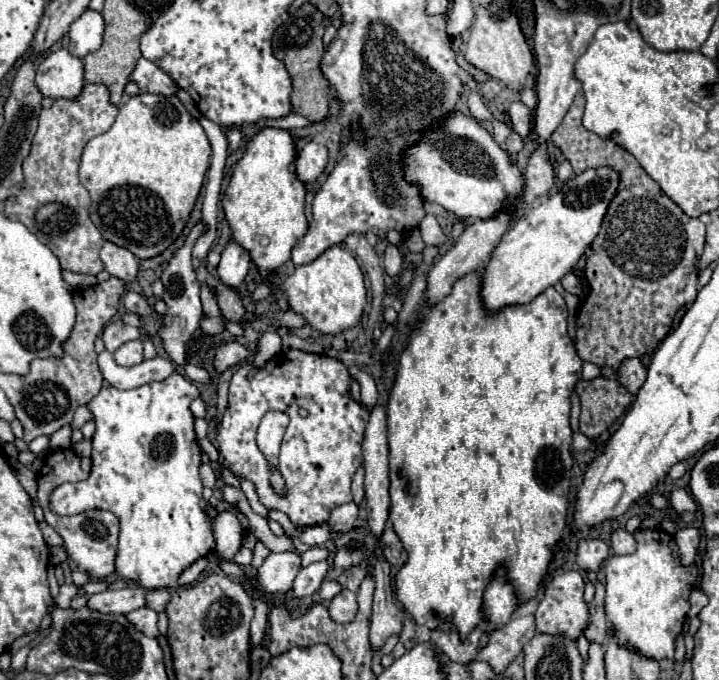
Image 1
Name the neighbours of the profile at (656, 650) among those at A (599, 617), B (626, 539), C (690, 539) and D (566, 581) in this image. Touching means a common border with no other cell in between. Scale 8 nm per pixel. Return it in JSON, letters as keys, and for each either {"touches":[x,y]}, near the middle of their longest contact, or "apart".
{"A":{"touches":[605,611]},"B":{"touches":[631,553]},"C":{"touches":[679,555]},"D":"apart"}

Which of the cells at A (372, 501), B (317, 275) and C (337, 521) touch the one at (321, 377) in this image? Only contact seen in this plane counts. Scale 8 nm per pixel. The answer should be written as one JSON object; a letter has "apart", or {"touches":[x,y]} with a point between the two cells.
{"A":{"touches":[363,437]},"B":"apart","C":{"touches":[337,506]}}

